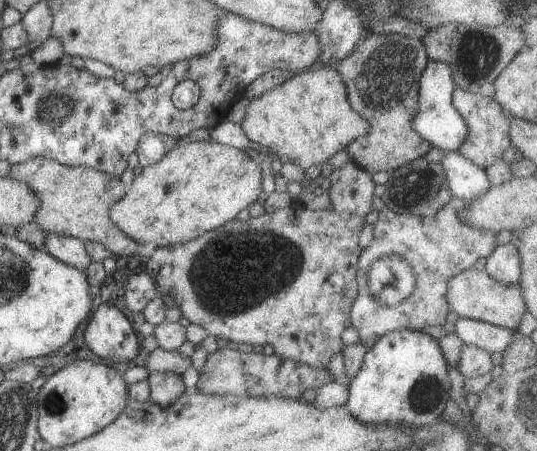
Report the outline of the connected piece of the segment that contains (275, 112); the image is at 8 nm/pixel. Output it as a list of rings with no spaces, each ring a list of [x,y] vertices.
[[[316,65],[300,73],[294,73],[283,84],[265,92],[259,98],[250,100],[241,128],[249,140],[267,146],[273,157],[280,158],[283,163],[291,162],[303,170],[313,164],[327,162],[337,152],[349,146],[349,142],[365,136],[370,129],[369,122],[361,118],[350,105],[344,80],[332,65]]]

